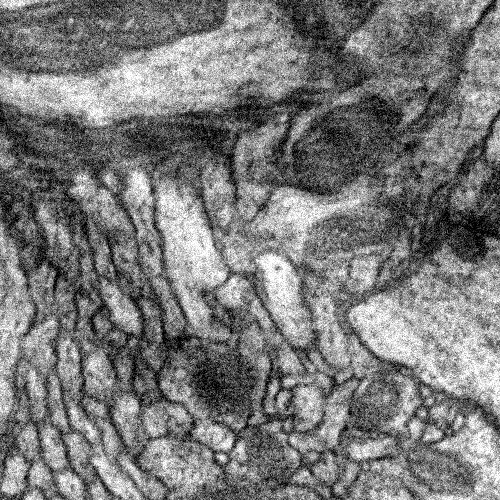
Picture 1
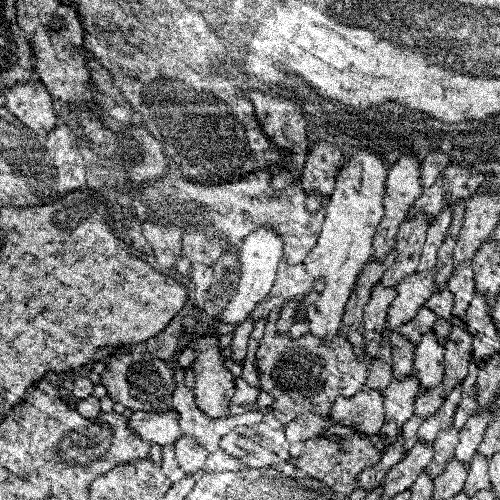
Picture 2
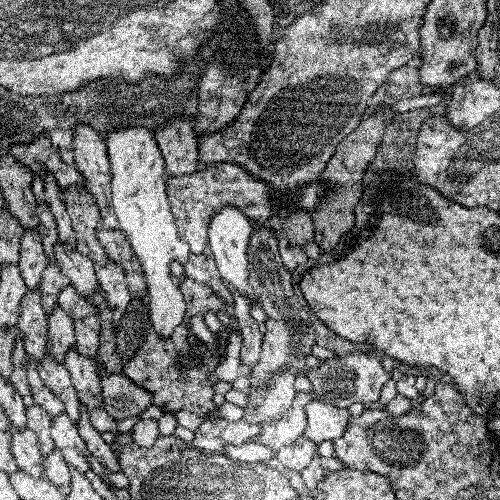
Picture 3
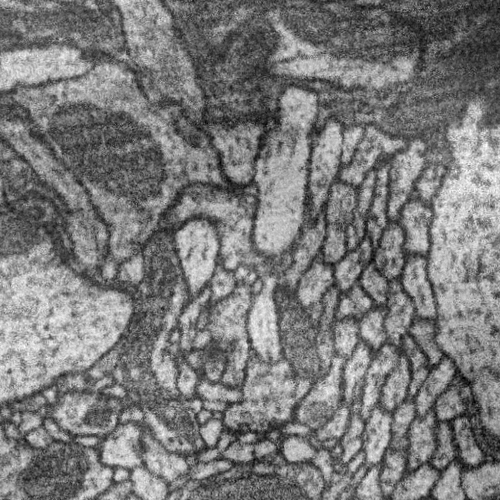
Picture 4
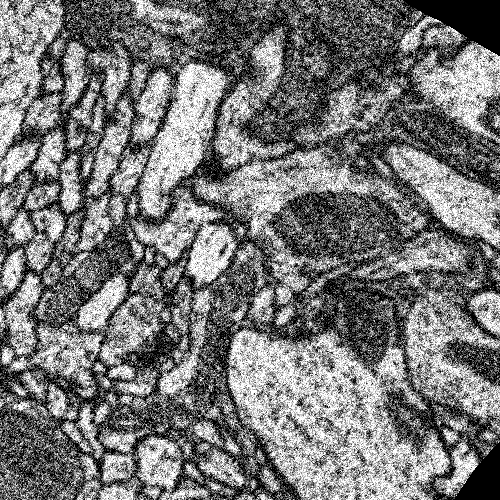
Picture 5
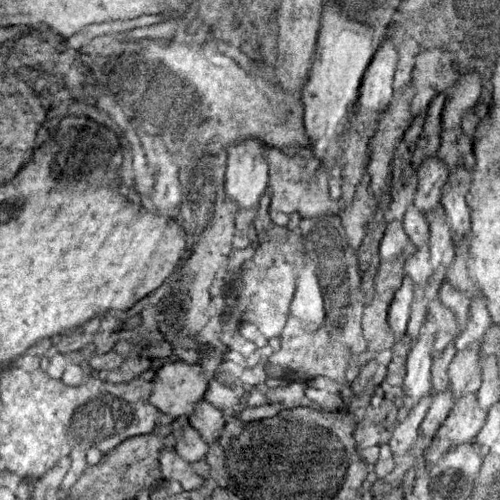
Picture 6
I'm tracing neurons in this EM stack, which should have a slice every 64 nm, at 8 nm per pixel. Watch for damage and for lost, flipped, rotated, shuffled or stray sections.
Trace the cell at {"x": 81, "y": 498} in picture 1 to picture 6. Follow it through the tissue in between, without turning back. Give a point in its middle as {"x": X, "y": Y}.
{"x": 466, "y": 372}

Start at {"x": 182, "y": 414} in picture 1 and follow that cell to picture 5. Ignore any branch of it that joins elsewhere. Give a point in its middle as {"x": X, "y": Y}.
{"x": 21, "y": 335}

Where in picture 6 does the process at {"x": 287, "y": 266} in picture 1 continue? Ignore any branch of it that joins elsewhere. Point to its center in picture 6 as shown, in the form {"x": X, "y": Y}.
{"x": 247, "y": 176}

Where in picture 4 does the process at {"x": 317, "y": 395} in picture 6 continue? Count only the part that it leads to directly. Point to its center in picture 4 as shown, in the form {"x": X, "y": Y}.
{"x": 265, "y": 448}

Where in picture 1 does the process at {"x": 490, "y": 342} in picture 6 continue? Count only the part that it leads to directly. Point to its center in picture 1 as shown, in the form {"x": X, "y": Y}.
{"x": 26, "y": 441}

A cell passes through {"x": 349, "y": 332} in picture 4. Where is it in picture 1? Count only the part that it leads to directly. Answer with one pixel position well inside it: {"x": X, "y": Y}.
{"x": 125, "y": 368}

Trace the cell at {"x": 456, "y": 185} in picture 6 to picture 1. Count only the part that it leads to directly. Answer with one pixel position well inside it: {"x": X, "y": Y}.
{"x": 39, "y": 346}

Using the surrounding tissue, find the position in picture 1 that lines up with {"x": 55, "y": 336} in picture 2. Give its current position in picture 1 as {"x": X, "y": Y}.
{"x": 471, "y": 362}

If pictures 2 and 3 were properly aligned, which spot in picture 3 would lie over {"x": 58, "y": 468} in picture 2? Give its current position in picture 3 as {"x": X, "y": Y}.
{"x": 426, "y": 469}

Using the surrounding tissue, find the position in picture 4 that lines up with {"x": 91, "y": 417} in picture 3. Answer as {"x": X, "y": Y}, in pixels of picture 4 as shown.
{"x": 349, "y": 424}

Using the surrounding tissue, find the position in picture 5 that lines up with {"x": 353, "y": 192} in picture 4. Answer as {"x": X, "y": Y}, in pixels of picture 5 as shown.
{"x": 105, "y": 132}

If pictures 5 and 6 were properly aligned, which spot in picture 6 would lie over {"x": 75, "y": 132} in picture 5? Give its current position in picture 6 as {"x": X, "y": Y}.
{"x": 425, "y": 160}

